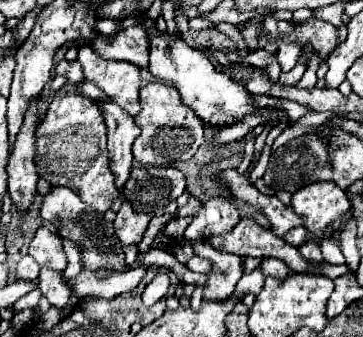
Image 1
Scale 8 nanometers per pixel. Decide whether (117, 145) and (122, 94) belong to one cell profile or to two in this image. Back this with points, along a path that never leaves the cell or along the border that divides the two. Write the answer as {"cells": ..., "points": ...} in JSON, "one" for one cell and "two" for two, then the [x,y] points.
{"cells":"two","points":[[108,97],[111,97],[122,109],[126,109],[126,111],[128,111],[130,115],[134,116]]}

